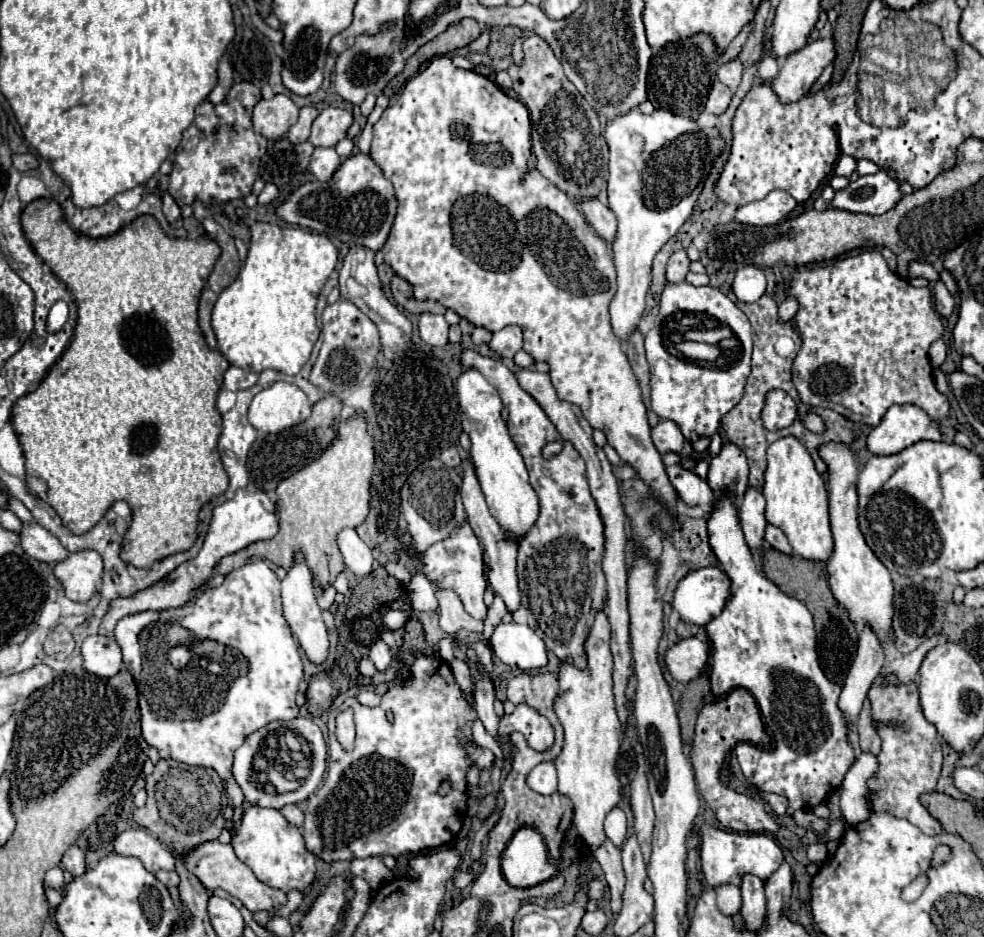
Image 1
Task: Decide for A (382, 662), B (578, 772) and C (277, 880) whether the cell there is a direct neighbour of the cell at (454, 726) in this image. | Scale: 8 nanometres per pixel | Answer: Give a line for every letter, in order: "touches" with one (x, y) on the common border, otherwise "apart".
A: apart
B: apart
C: touches (305, 845)

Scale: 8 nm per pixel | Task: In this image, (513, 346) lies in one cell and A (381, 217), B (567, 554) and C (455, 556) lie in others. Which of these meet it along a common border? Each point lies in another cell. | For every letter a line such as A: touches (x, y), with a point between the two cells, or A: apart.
A: apart
B: touches (494, 356)
C: apart

